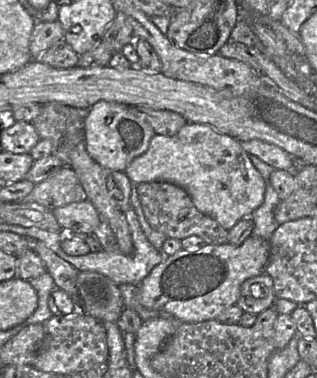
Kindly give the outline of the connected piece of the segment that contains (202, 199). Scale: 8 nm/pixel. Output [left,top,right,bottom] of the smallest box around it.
[125,122,266,230]

